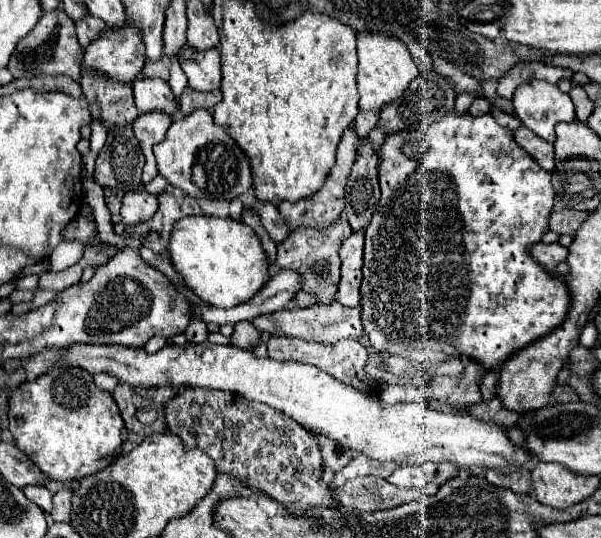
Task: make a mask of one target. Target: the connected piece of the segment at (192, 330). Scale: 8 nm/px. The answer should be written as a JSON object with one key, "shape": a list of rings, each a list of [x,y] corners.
{"shape":[[[193,320],[191,322],[191,326],[187,326],[187,332],[185,332],[185,336],[189,338],[189,342],[193,342],[193,344],[201,344],[201,342],[205,342],[207,340],[207,326],[201,322],[201,320]]]}

